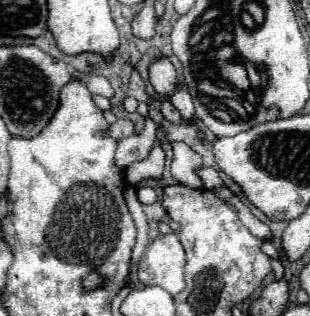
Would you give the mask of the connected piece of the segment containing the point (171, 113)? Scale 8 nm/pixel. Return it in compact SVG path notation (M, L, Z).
M164 98L162 106L160 106L160 112L164 114L164 118L166 118L166 120L170 120L170 122L174 122L174 124L190 124L188 120L182 120L182 118L180 118L178 110L172 106L172 102L170 102L168 98Z

